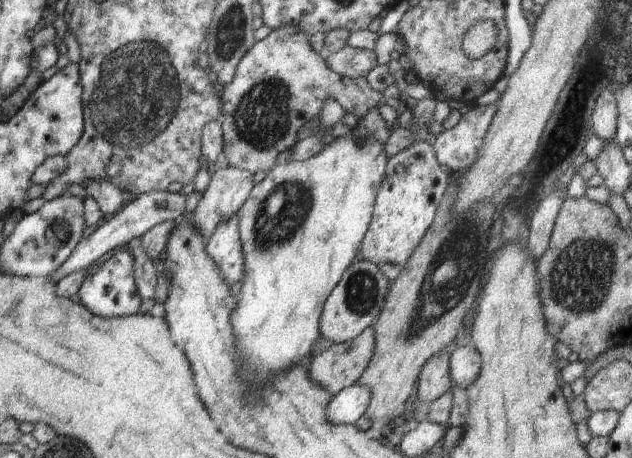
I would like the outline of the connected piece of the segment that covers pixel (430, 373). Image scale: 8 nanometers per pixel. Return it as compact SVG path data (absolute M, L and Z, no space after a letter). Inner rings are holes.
M451 349L436 352L420 370L417 398L428 407L454 385L450 376L450 353Z

